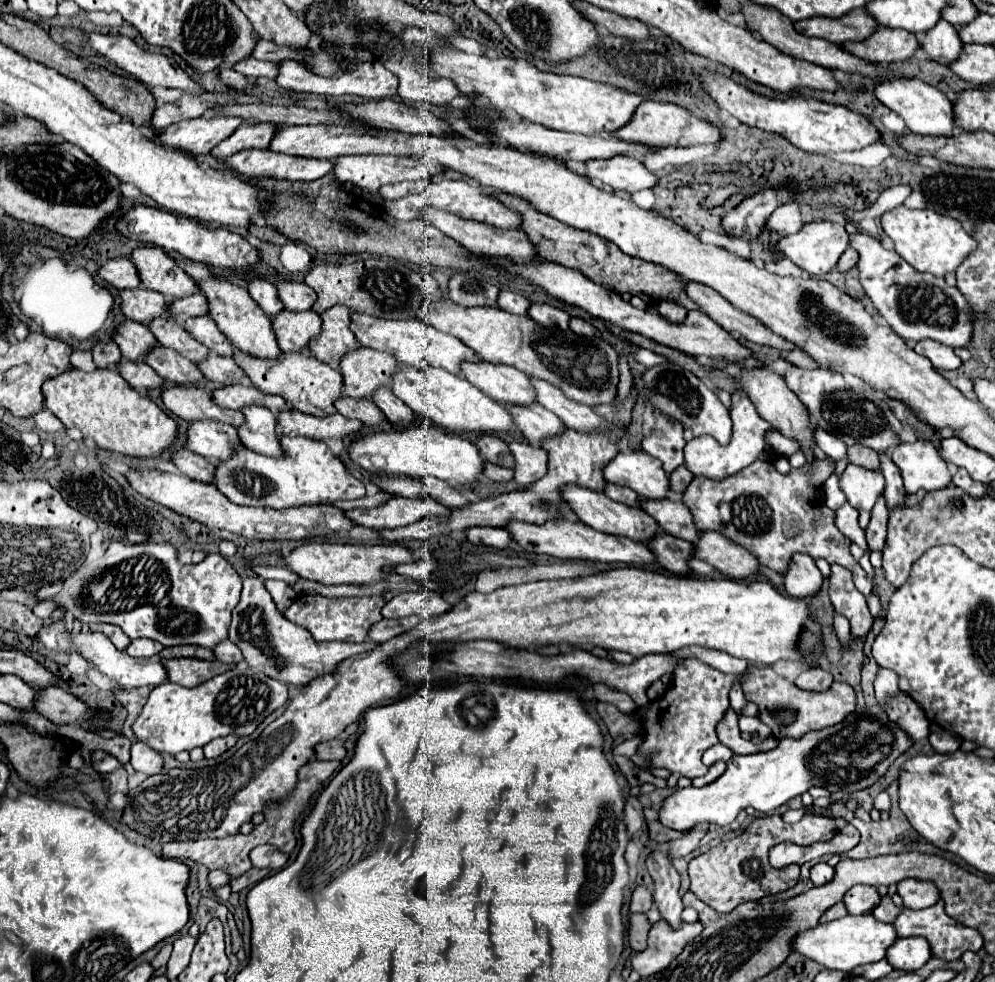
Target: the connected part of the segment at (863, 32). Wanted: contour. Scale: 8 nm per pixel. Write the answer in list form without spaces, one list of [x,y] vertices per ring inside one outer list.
[[[857,8],[839,20],[811,18],[811,20],[797,22],[795,28],[805,36],[823,38],[835,44],[847,44],[847,42],[867,40],[879,28],[879,24],[865,8]]]

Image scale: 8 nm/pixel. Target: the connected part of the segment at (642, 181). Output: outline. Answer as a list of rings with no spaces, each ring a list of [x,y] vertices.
[[[613,156],[607,160],[587,160],[587,178],[591,182],[601,182],[617,192],[637,192],[643,188],[653,188],[657,178],[639,160],[631,156]]]

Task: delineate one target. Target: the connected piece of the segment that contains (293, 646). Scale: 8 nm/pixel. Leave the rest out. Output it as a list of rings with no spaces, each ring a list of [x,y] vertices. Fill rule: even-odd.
[[[257,576],[243,580],[241,602],[233,610],[229,640],[241,648],[241,652],[251,668],[265,672],[269,678],[297,684],[297,686],[303,686],[321,674],[333,672],[341,660],[345,660],[353,654],[359,654],[359,652],[367,652],[375,646],[375,642],[351,644],[351,642],[317,642],[317,640],[313,640],[313,636],[305,628],[295,626],[275,608],[275,602],[273,602],[269,590],[265,588],[263,580]]]

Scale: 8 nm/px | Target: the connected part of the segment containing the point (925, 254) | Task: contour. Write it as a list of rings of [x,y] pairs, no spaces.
[[[897,206],[881,216],[881,224],[885,234],[895,242],[895,250],[919,272],[931,272],[933,276],[945,276],[955,272],[967,254],[975,252],[975,240],[969,236],[963,226],[949,218],[941,216],[933,210],[911,210],[905,206]]]

